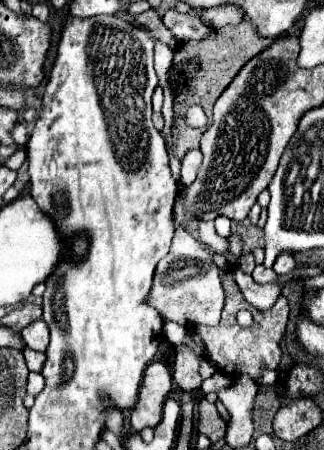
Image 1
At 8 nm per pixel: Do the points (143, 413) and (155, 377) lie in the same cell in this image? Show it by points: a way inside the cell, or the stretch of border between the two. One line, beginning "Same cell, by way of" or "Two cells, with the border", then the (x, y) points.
Same cell, by way of (151, 398)

